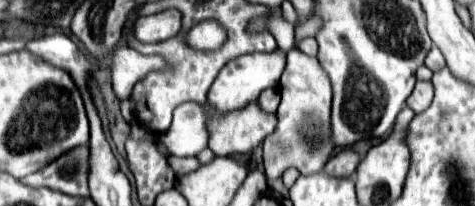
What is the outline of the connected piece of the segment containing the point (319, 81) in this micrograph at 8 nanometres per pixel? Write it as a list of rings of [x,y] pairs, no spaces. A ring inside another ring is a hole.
[[[293,48],[287,54],[287,68],[279,82],[281,104],[277,110],[279,124],[275,132],[265,138],[263,142],[263,164],[267,178],[275,180],[287,168],[297,168],[303,176],[319,172],[325,162],[333,156],[333,140],[331,140],[331,84],[327,74],[323,72],[317,58],[303,54],[301,50]],[[315,110],[321,110],[323,120],[311,120]],[[313,130],[313,138],[307,134]],[[325,136],[325,138],[323,138]]]

